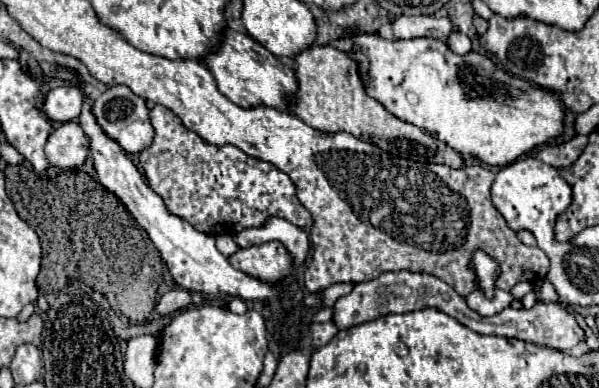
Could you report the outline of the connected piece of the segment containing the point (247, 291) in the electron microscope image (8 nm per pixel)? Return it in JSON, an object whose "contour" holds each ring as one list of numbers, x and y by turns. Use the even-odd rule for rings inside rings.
{"contour":[[54,67,48,75,46,75,46,86,48,89,54,89,59,86,78,87,84,95,84,107,82,113,78,117,80,127,84,129,86,137,90,139,90,157,94,161,94,169,98,175,98,183,102,183,108,191,112,191,116,197,120,197,120,201,128,207,128,211,136,217,136,221,148,231,152,243,156,245,156,249,160,251,164,263,168,265,174,281,184,287,186,291,198,291,204,295,232,295,232,297,240,297,240,299,276,299,280,293,280,287,276,285,268,285,262,283,254,277,248,277,246,273,230,267,230,261,216,249,216,241,212,235,200,233,196,231,192,225,188,225,188,221,184,221,182,217,176,217,172,213,168,213,168,207,164,205,162,197,158,193,152,191,152,187,148,185,148,181,142,177,142,171,134,165,134,161,128,157,128,153,124,149,120,149,120,145,116,141,112,141,112,137,108,137,108,133,104,133,104,129,100,129,100,125,96,125,96,117,92,113,92,105,90,105,90,97,84,91,82,81,76,79,60,79,58,73,60,71,72,71,66,67]]}

